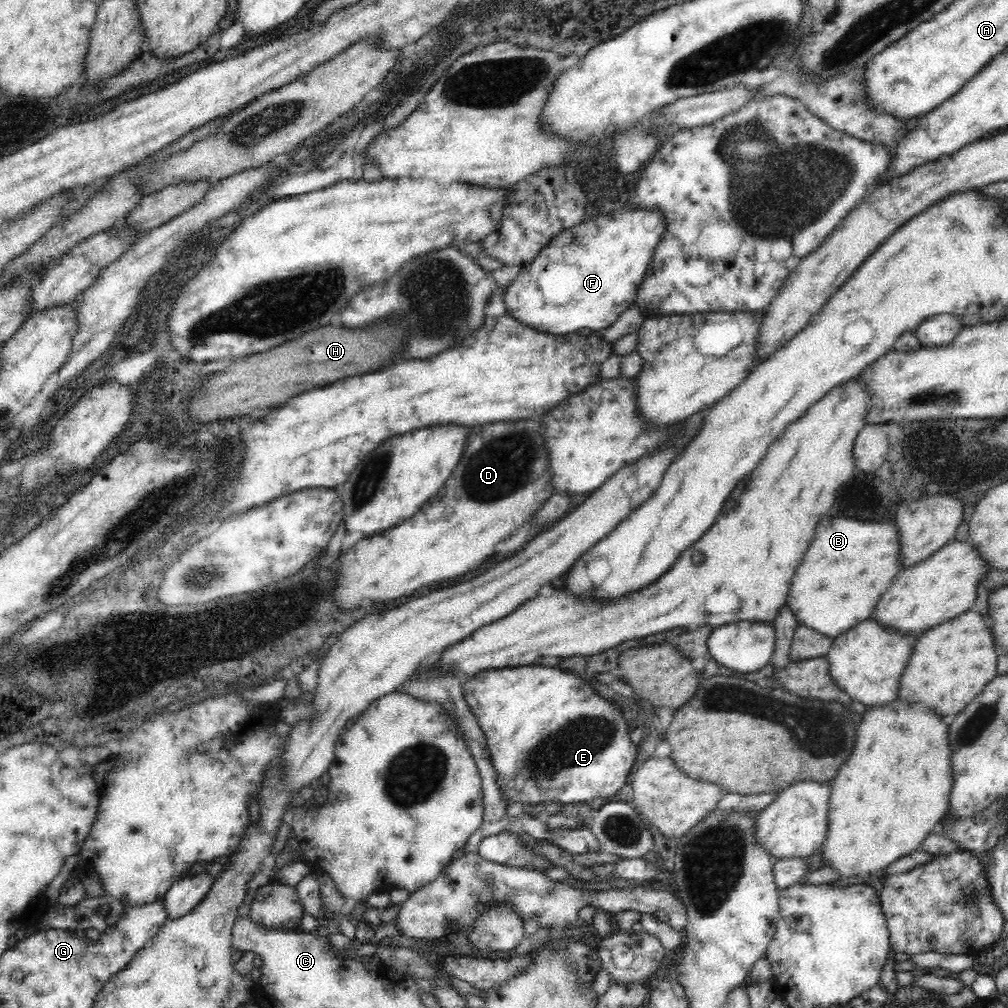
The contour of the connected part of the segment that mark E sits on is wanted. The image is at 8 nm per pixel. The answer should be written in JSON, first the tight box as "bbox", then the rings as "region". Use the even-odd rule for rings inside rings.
{"bbox":[463,664,638,804],"region":[[[532,664],[526,666],[488,669],[463,682],[463,695],[469,709],[476,716],[484,737],[493,770],[507,804],[542,804],[542,802],[588,802],[594,798],[607,801],[626,784],[637,759],[638,744],[631,737],[630,722],[610,700],[600,696],[594,687],[571,673],[556,666]]]}

